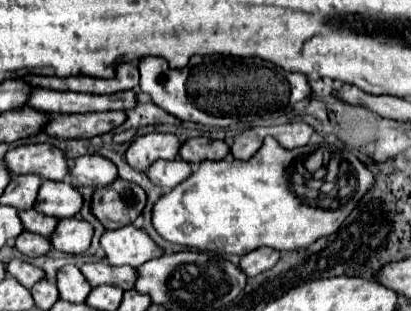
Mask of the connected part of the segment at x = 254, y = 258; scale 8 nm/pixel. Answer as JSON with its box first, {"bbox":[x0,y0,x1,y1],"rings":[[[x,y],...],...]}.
{"bbox":[239,247,281,277],"rings":[[[259,247],[255,249],[253,253],[241,257],[241,263],[239,263],[239,269],[247,275],[247,277],[253,277],[253,275],[259,275],[267,269],[271,269],[277,261],[279,261],[281,253],[271,249],[271,247]]]}

